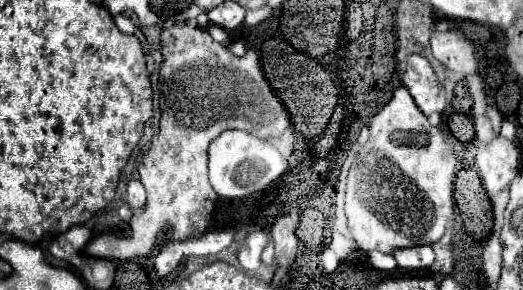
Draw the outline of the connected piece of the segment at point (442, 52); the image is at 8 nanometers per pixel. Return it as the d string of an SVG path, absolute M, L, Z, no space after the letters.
M461 30L432 32L430 46L432 46L434 58L440 60L448 70L454 70L454 72L476 70L474 46Z

